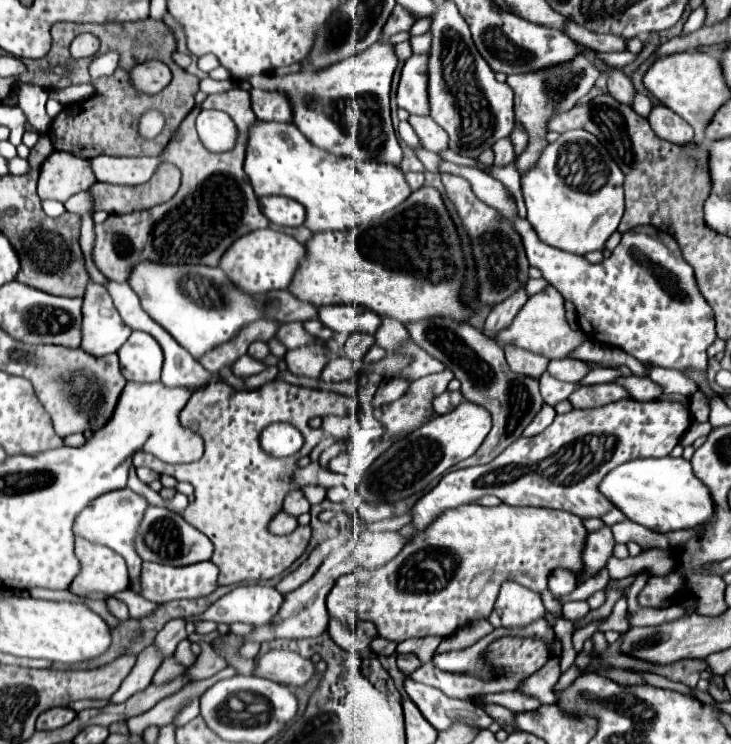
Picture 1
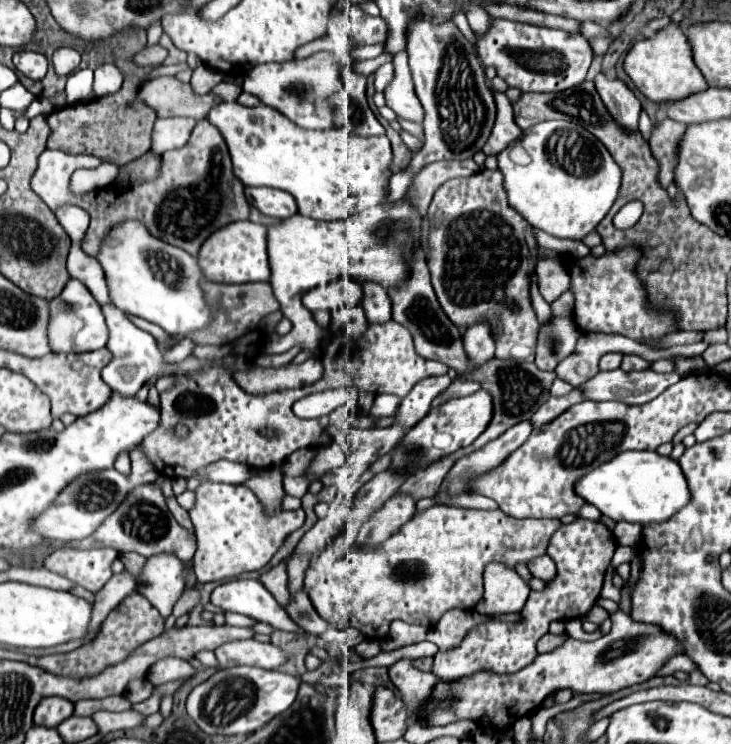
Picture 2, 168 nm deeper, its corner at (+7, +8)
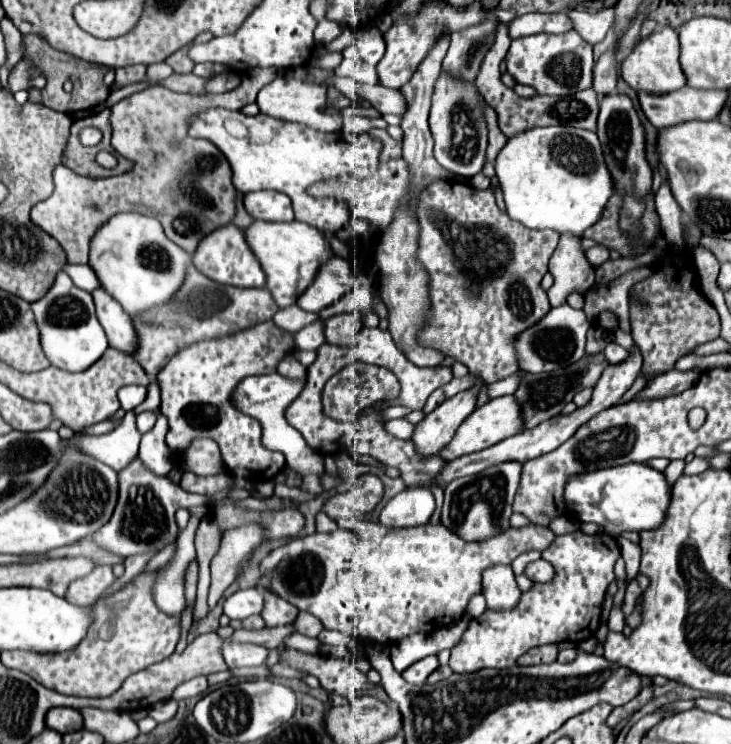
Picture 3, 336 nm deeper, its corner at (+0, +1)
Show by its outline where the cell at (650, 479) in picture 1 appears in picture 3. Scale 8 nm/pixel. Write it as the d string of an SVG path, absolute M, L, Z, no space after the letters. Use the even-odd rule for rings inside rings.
M628 463L620 467L590 471L584 475L574 475L566 483L564 493L570 511L584 523L596 523L606 533L622 535L624 531L644 531L658 529L672 501L672 487L662 471L652 469L646 463Z

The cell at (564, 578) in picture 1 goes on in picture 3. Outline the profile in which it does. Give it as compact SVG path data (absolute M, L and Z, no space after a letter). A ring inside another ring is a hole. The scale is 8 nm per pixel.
M538 559L538 561L530 563L524 573L534 583L550 583L554 579L554 567L548 561L544 561L544 559Z

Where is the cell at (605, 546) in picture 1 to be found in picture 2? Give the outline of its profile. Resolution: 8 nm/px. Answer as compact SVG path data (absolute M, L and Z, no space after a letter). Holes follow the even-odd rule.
M573 520L571 524L563 524L549 540L549 548L547 554L551 556L551 560L557 566L557 576L553 580L547 582L545 590L541 592L531 592L529 600L525 602L525 608L521 610L521 620L519 622L503 622L503 620L487 620L485 624L479 624L477 628L471 628L465 638L461 640L461 644L457 648L445 650L445 652L437 652L435 654L435 664L433 664L433 674L441 680L459 680L463 676L469 676L477 670L493 670L493 672L517 672L521 668L527 666L527 660L535 658L535 644L537 640L549 630L549 624L553 620L573 620L573 618L583 618L593 604L599 598L601 586L603 586L603 576L605 570L615 554L617 548L617 540L613 536L613 532L603 524L603 522L593 522L593 520Z

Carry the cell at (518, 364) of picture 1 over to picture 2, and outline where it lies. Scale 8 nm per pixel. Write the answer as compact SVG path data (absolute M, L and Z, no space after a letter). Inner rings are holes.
M483 170L469 178L453 178L441 184L429 206L429 224L427 264L431 270L431 284L447 318L457 328L487 322L495 338L495 358L533 362L539 322L531 306L529 284L537 264L537 240L533 226L529 226L513 208L509 208L501 172Z

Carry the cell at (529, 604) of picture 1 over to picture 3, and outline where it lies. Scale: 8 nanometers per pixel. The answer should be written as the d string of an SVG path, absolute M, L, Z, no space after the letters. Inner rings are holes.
M494 565L482 573L482 595L486 597L488 609L510 611L520 603L522 591L516 585L510 565Z

